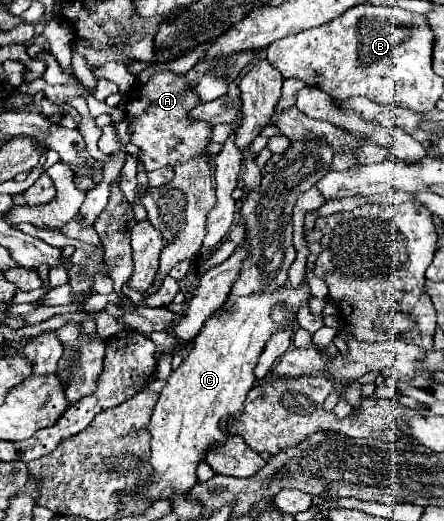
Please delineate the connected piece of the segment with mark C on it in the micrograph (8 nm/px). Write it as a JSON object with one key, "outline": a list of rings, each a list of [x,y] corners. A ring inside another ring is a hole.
{"outline":[[[302,285],[300,289],[288,287],[274,293],[254,293],[250,297],[238,299],[232,311],[224,309],[220,315],[214,313],[196,337],[194,351],[186,357],[180,367],[168,377],[168,385],[162,389],[156,401],[148,425],[150,433],[150,483],[136,497],[138,501],[154,503],[162,499],[164,489],[174,489],[188,493],[196,483],[196,467],[204,461],[212,447],[224,445],[228,437],[228,425],[220,427],[220,421],[230,423],[238,419],[244,407],[244,399],[252,389],[256,377],[254,367],[266,341],[280,327],[272,321],[270,313],[276,303],[282,303],[288,311],[298,311],[304,301],[308,301],[310,289]]]}

